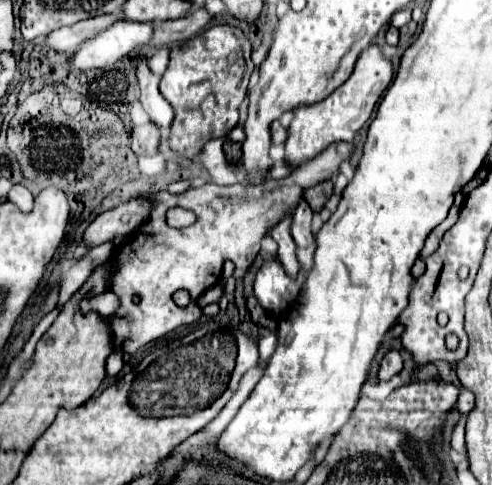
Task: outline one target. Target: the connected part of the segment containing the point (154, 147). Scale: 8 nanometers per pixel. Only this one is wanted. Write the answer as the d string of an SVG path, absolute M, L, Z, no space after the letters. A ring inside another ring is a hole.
M147 123L143 127L133 129L131 141L135 155L155 155L159 153L159 145L161 145L161 131L155 129L155 125Z

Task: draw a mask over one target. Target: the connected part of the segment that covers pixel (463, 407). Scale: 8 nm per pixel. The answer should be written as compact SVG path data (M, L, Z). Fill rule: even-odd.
M461 389L461 395L459 395L459 401L457 401L457 411L461 415L469 415L475 407L475 396L471 391L467 389Z

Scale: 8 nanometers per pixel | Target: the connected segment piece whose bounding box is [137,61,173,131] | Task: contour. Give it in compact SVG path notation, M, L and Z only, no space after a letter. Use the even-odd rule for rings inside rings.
M139 61L137 79L139 79L139 87L141 87L141 105L145 107L151 121L161 131L167 131L173 121L173 109L159 93L159 77L149 71L145 61Z

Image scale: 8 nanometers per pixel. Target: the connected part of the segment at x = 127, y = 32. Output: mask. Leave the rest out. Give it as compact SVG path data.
M119 19L113 25L109 25L107 29L103 29L101 33L97 33L95 37L87 39L85 43L81 43L67 59L67 63L79 71L89 71L89 69L99 69L99 71L109 71L115 69L119 61L123 61L123 57L133 57L143 45L149 43L151 35L155 31L155 23L145 21L145 23L133 23L127 19Z

